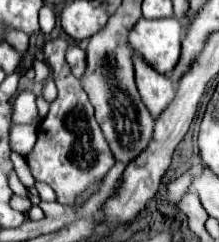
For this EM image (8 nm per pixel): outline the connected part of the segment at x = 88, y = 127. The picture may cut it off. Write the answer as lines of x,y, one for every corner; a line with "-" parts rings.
61,37
49,39
45,43
45,57
49,61
59,95
51,103
47,117
39,125
37,145
27,155
27,163
35,181
43,181
51,185
53,191
57,193
59,203
75,201
75,197
79,197
83,189
91,187
91,181
105,177
105,173
115,165
115,159
101,133
101,127
95,121
93,107
87,99
87,93
83,91
79,79
75,79
75,75
71,73
71,67
65,61
67,45
69,43

